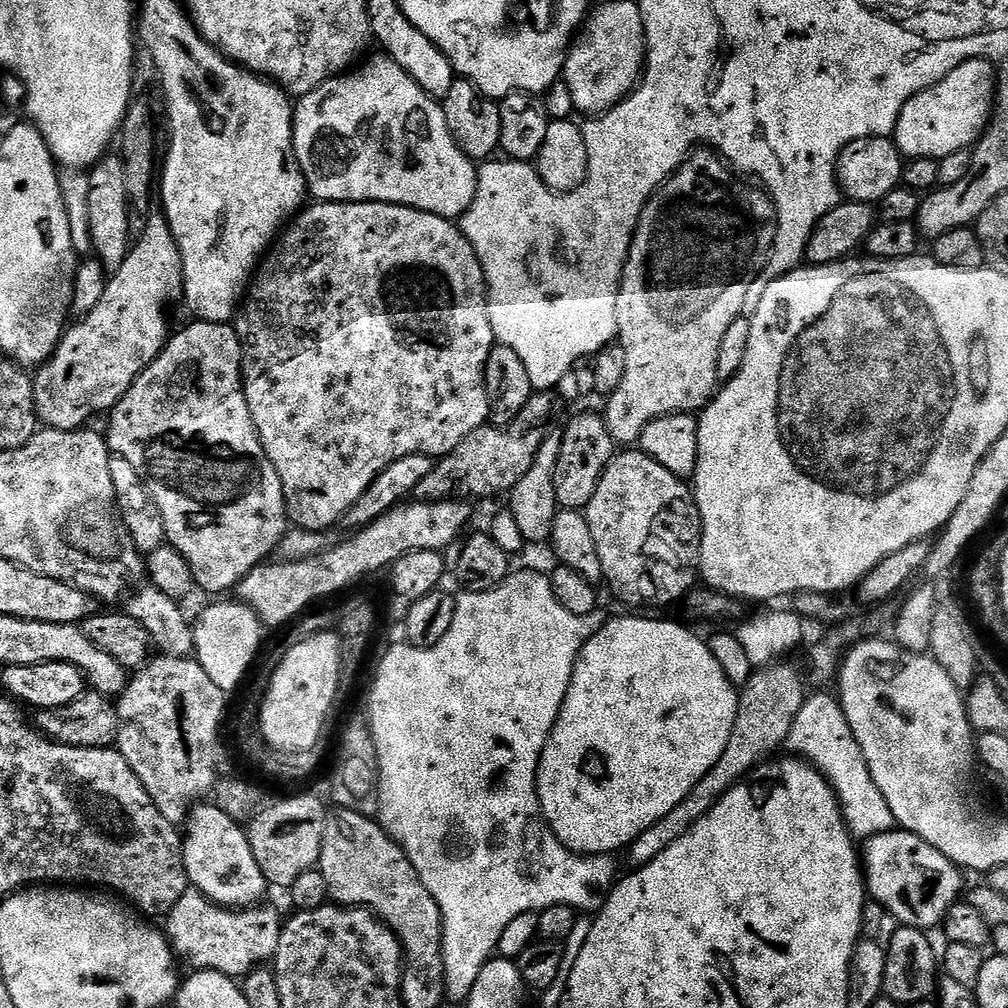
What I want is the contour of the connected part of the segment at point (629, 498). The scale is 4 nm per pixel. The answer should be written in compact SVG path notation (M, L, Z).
M624 450L613 455L583 514L588 519L590 534L594 534L598 558L602 558L604 580L618 599L628 604L672 604L675 600L683 601L697 587L700 511L696 509L696 497L685 481L666 470L666 466L654 462L654 458L639 450Z

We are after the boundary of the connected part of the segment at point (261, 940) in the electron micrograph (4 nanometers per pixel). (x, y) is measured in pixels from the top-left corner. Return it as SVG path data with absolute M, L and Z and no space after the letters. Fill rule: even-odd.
M190 888L165 917L164 932L172 945L173 953L179 959L181 957L186 960L193 969L220 972L224 976L242 978L255 967L271 961L277 952L284 920L278 911L266 905L253 905L245 909L224 909L207 900L200 891Z

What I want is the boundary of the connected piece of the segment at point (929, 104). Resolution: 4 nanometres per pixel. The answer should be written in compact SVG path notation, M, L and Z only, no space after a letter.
M987 58L962 62L946 78L906 102L896 123L894 143L908 158L940 160L963 148L971 149L989 127L996 98L997 69Z

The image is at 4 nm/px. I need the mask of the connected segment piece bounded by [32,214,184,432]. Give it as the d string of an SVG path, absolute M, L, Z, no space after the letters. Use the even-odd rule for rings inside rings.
M163 214L149 215L146 234L142 234L129 247L126 262L108 277L106 294L102 302L90 310L90 314L77 319L60 338L60 344L46 363L34 372L32 397L36 399L36 415L41 425L57 428L63 432L74 432L85 427L91 416L107 413L130 390L136 377L145 372L160 356L170 339L168 316L164 311L171 300L179 301L184 294L184 271L182 254L172 237L168 220Z

